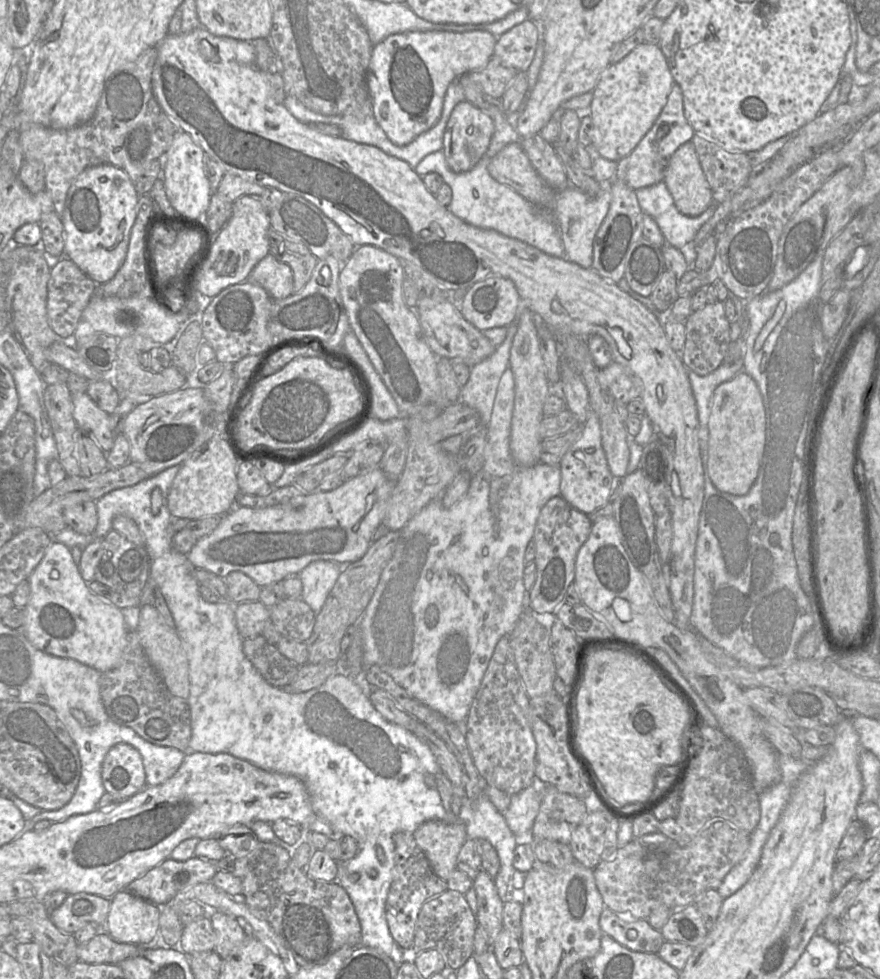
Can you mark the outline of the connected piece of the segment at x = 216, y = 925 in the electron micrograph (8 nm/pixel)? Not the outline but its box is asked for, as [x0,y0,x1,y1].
[210,912,248,959]

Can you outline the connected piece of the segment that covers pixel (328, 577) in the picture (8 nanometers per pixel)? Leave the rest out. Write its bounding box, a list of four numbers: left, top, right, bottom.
[300,560,350,615]

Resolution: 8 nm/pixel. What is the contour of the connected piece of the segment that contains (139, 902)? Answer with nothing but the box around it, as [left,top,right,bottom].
[107,889,160,944]

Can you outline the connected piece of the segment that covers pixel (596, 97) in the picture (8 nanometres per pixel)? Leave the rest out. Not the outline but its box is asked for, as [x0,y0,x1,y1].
[589,43,674,162]

